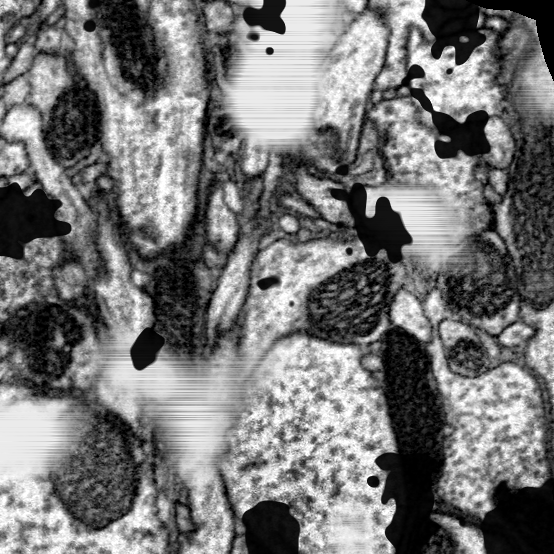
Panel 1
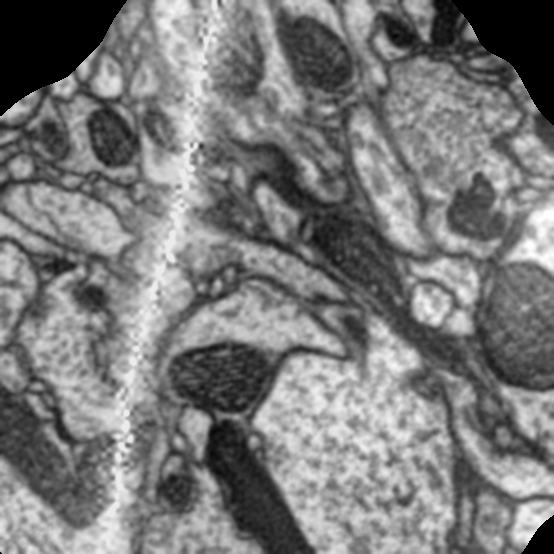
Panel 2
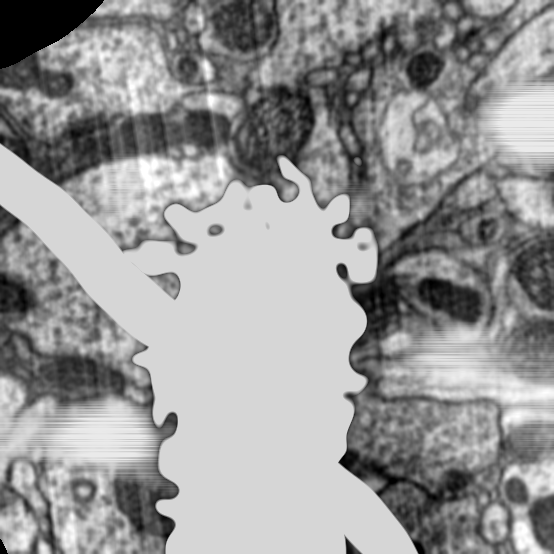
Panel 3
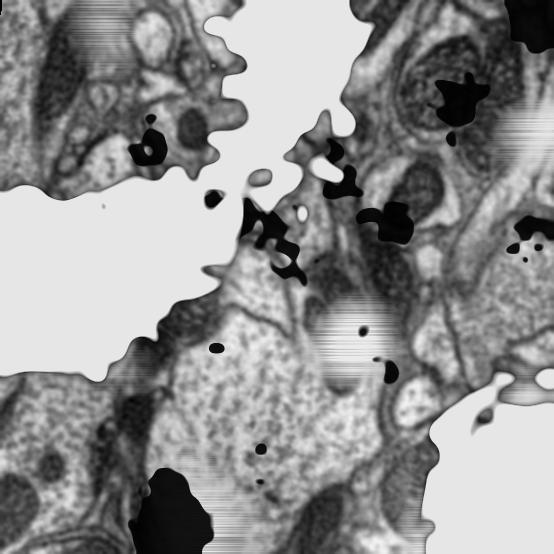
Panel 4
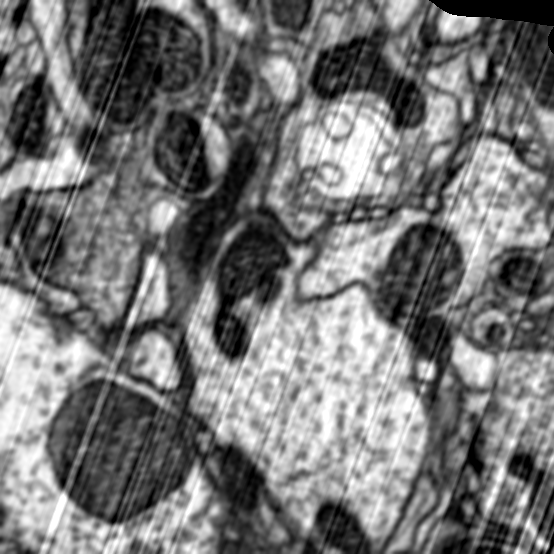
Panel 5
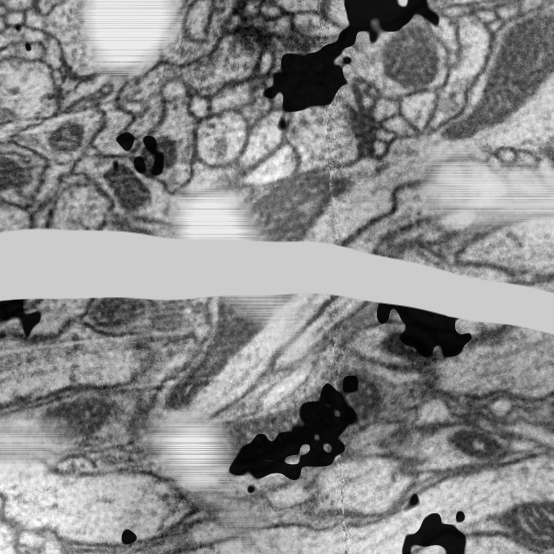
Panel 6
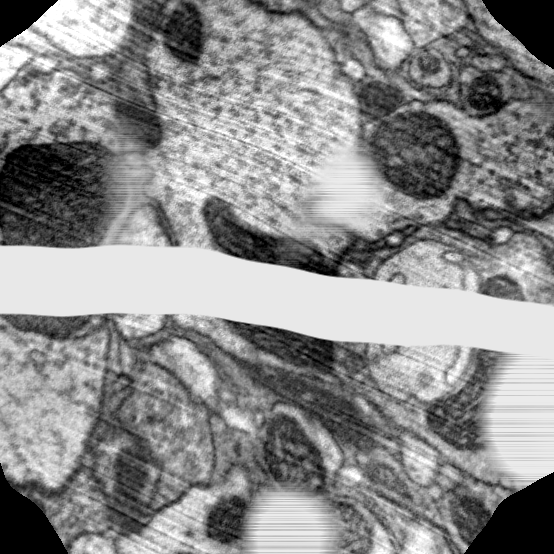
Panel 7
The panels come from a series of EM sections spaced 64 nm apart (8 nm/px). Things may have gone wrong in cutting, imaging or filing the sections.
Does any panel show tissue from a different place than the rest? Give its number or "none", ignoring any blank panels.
6

